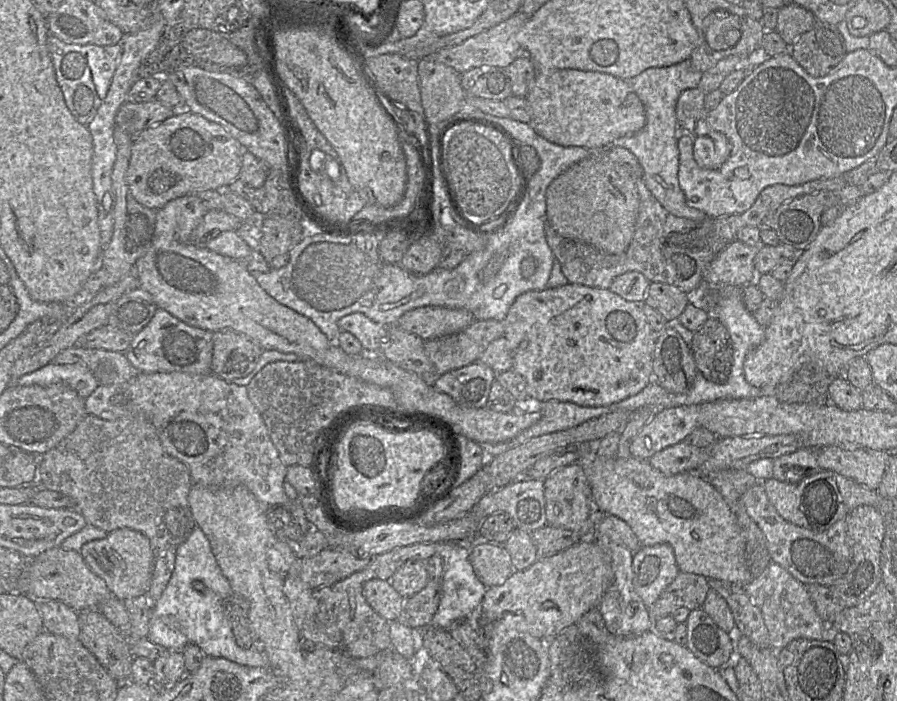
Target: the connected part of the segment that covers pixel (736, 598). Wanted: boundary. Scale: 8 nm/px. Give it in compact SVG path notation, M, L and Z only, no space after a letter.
M708 579L708 585L726 600L733 614L737 633L747 636L759 648L770 648L769 633L761 610L745 592L745 585L717 579Z

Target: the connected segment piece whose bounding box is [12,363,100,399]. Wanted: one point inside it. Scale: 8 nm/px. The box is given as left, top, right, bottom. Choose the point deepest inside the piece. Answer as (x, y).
(77, 376)

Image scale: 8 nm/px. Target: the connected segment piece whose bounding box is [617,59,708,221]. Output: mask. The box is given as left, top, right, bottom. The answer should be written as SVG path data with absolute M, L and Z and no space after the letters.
M686 59L668 67L651 67L632 78L623 79L643 103L646 124L637 133L617 141L619 146L636 156L643 169L642 179L660 204L671 214L694 221L704 221L708 216L687 204L679 184L679 125L676 105L684 90L698 87L702 75L703 72L693 69L690 60Z

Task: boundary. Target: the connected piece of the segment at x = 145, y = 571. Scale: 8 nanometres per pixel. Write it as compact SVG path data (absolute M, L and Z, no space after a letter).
M129 528L116 529L104 539L85 543L80 550L89 569L104 580L112 595L123 601L148 595L155 558L149 539L139 531Z

